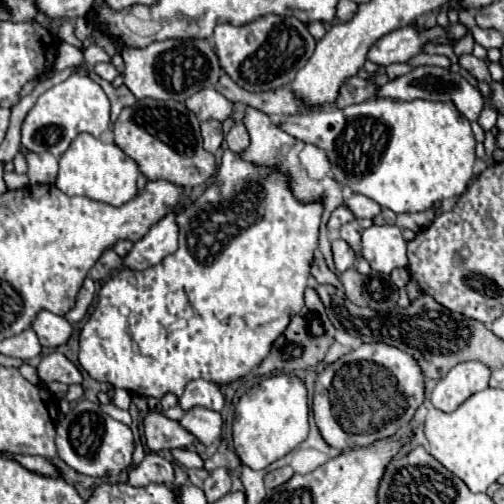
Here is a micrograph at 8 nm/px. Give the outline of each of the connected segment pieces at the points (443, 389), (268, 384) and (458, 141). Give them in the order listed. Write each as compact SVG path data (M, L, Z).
M481 362L457 364L443 380L437 382L431 392L431 404L443 412L457 410L471 394L487 388L489 374L491 370Z
M293 374L271 376L249 388L235 408L233 422L233 446L241 464L251 470L263 470L295 450L309 434L307 410L307 390Z
M369 98L367 102L347 108L331 108L289 116L285 124L281 124L281 128L297 140L315 144L325 150L331 162L335 182L339 182L343 188L351 188L355 194L363 194L375 200L381 208L389 208L395 214L423 212L443 200L457 198L467 190L467 184L473 178L477 142L473 138L467 118L463 118L451 102L395 102L389 98Z

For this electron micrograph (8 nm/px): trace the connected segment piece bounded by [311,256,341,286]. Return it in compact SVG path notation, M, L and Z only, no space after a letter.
M321 256L321 258L315 258L315 260L311 262L311 276L313 276L319 284L333 284L333 286L341 286L339 278L337 278L329 268L327 268L327 264L325 264L323 256Z

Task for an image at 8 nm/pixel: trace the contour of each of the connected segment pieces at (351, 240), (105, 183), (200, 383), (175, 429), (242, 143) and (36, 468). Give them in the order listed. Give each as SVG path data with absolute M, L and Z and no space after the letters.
M351 220L341 226L341 238L353 246L353 250L359 254L361 252L361 232L365 228L373 226L373 220Z
M79 134L67 152L59 158L59 176L55 186L67 196L87 196L111 206L123 206L137 194L139 166L117 144L101 142L91 134Z
M191 380L185 386L183 396L179 398L179 406L185 412L195 406L203 406L203 408L219 412L223 408L223 404L225 404L225 398L221 394L221 388L213 382L207 382L207 380Z
M147 412L145 416L145 442L151 452L187 448L193 436L179 426L179 422L165 418L161 412Z
M241 122L233 124L225 140L227 140L229 148L231 148L235 154L241 154L241 152L247 150L247 146L249 146L249 134L247 134L247 128L245 128Z
M3 452L3 456L17 460L23 468L27 468L29 472L35 472L39 476L51 476L51 478L61 476L59 468L49 458L43 458L43 456L27 456L27 454L11 454L11 452Z

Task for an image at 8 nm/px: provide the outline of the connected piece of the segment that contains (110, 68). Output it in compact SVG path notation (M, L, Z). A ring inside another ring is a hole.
M105 62L105 64L95 64L93 66L93 70L95 70L95 74L99 74L103 80L107 80L107 82L111 82L113 78L117 78L119 76L119 70L111 64L111 62Z

